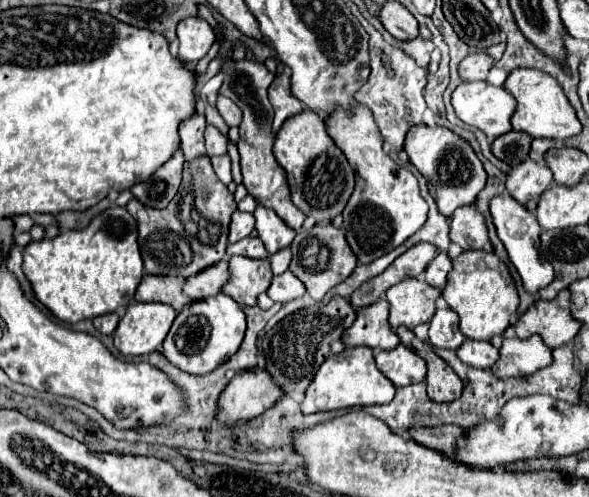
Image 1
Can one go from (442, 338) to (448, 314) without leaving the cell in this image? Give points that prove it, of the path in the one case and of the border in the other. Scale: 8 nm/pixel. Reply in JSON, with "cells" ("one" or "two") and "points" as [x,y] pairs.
{"cells":"one","points":[[436,337],[437,319]]}

